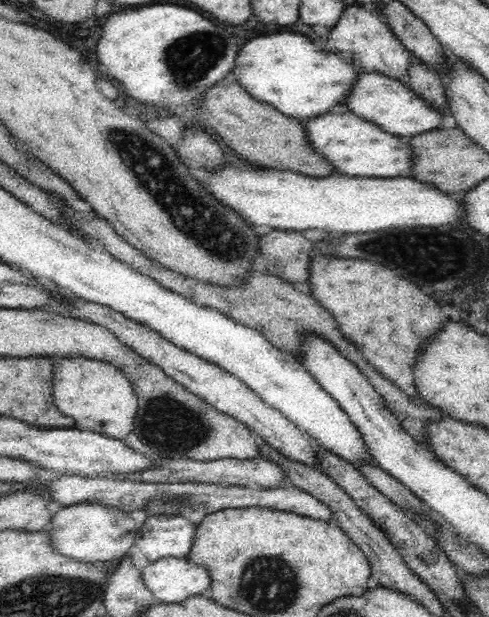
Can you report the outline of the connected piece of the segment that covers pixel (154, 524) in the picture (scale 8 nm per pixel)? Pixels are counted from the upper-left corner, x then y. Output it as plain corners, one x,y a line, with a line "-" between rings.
180,514
151,516
138,529
134,544
149,562
163,557
187,559
195,533
196,525

